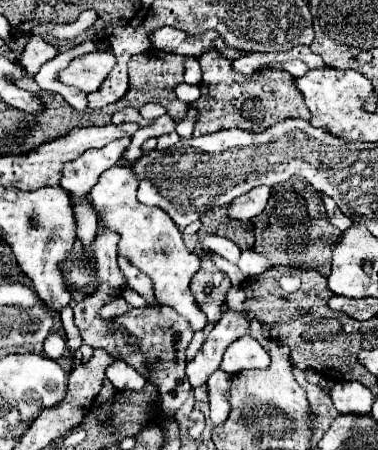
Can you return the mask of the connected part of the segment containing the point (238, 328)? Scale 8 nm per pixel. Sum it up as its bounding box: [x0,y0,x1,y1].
[186,307,250,387]

